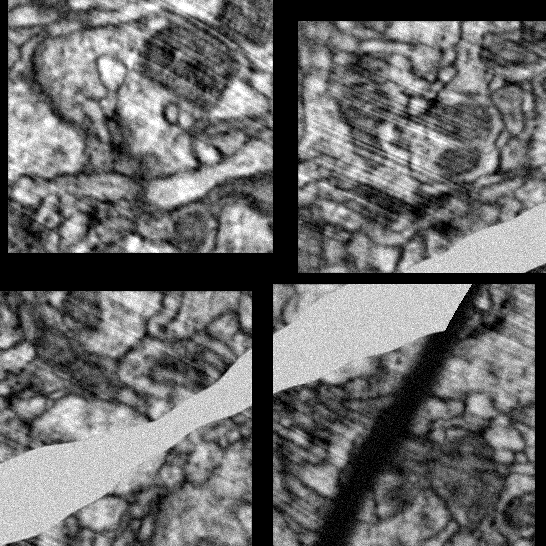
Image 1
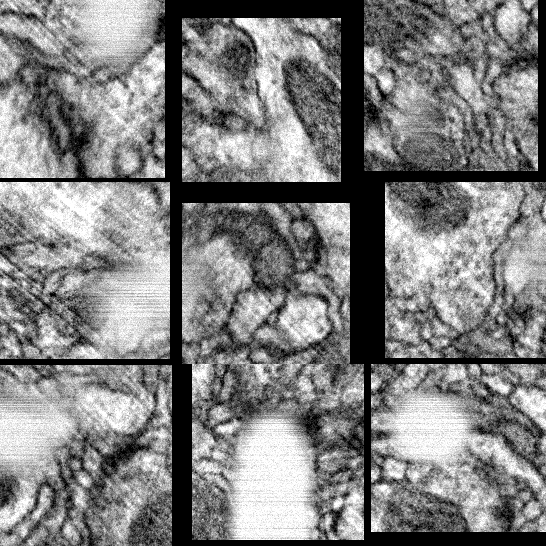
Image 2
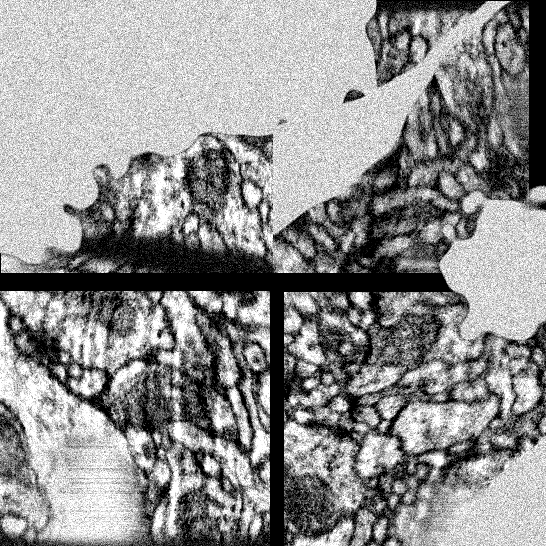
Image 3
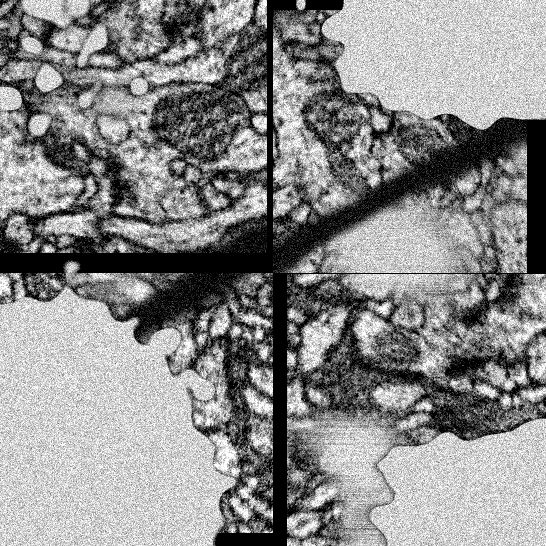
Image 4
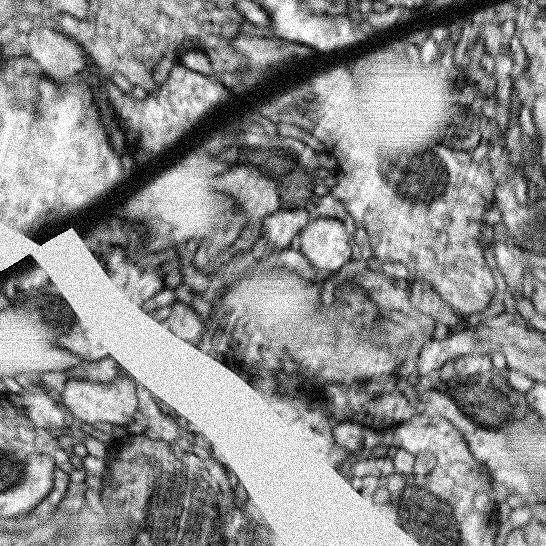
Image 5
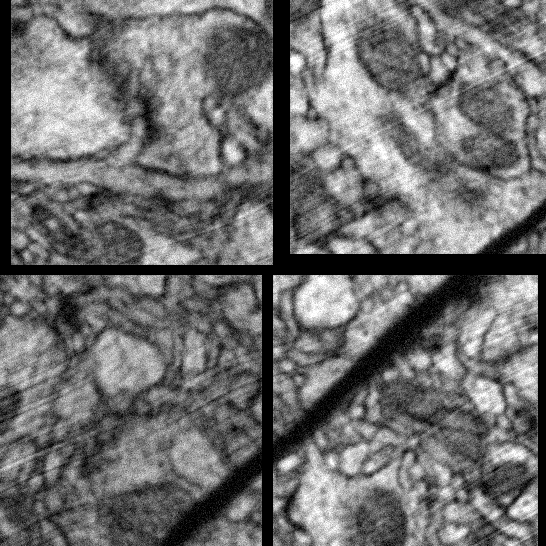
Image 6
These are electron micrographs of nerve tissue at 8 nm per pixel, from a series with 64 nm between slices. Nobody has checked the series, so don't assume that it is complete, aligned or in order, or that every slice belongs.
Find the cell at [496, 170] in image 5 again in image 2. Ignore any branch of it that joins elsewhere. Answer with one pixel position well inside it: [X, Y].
[480, 156]

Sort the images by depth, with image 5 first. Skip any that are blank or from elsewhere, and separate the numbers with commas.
5, 2, 3, 6, 4, 1

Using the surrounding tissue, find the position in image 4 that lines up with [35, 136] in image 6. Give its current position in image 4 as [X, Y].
[3, 197]

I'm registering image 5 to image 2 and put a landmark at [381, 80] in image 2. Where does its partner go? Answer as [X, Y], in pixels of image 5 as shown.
[422, 48]

